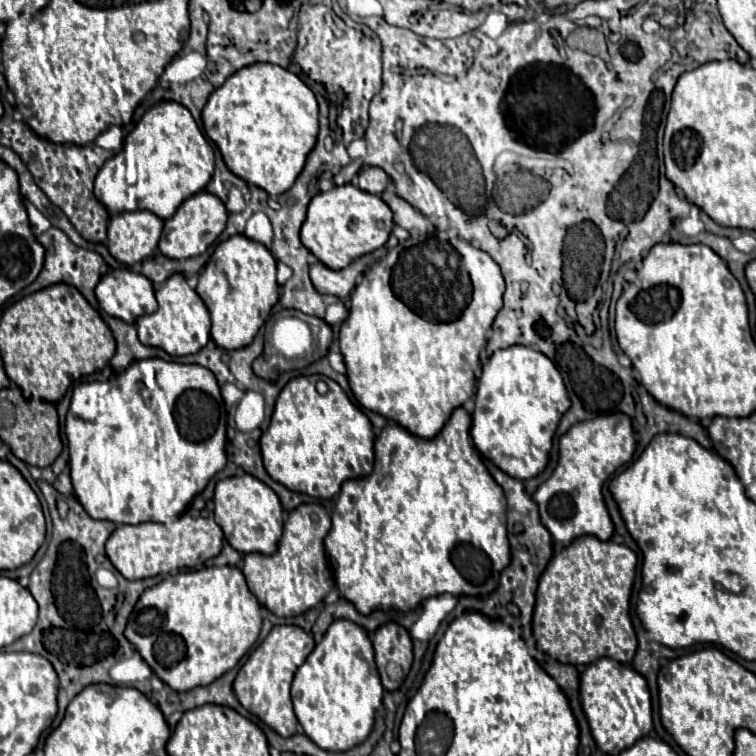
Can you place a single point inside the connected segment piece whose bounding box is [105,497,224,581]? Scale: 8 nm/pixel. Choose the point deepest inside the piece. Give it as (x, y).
(149, 549)

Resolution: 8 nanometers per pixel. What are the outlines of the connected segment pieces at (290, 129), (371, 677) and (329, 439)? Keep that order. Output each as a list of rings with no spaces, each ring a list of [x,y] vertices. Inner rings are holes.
[[[255,63],[231,75],[219,89],[211,93],[203,109],[203,127],[209,139],[219,147],[223,161],[233,175],[265,189],[269,197],[277,197],[295,183],[309,151],[315,147],[319,129],[317,115],[319,109],[313,91],[295,73],[279,65]]]
[[[337,619],[331,623],[327,633],[323,635],[321,643],[315,645],[311,655],[305,659],[305,663],[297,669],[293,685],[293,707],[295,715],[305,731],[305,735],[325,751],[349,751],[351,747],[363,743],[375,723],[375,711],[381,707],[383,699],[383,685],[379,683],[379,673],[375,667],[375,653],[371,647],[371,639],[359,625]]]
[[[295,377],[277,397],[267,431],[261,435],[261,453],[267,473],[289,491],[315,499],[331,499],[347,479],[359,479],[373,467],[373,427],[365,413],[349,401],[343,389],[327,379],[327,395],[315,391],[317,377]]]

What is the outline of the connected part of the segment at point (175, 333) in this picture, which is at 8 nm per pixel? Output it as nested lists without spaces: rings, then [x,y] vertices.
[[[179,273],[171,275],[161,285],[161,289],[157,289],[155,295],[157,295],[159,309],[153,315],[143,315],[135,321],[139,341],[149,347],[159,347],[171,357],[191,355],[191,353],[197,353],[201,347],[205,347],[209,341],[209,329],[211,329],[209,311],[201,301],[201,297],[187,285],[185,277]]]

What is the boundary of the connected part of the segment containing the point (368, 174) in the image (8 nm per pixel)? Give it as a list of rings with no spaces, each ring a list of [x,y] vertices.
[[[363,167],[359,171],[359,177],[357,177],[357,187],[367,191],[367,193],[373,193],[373,195],[381,195],[389,183],[389,177],[383,169],[379,167]]]

